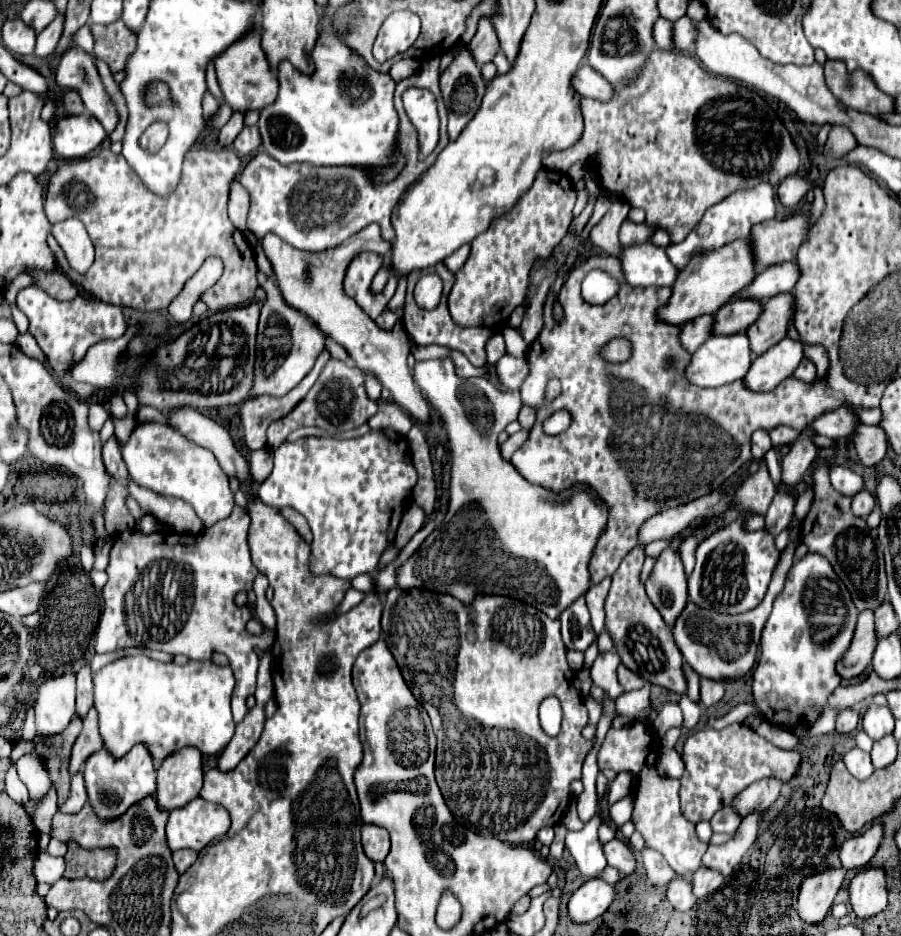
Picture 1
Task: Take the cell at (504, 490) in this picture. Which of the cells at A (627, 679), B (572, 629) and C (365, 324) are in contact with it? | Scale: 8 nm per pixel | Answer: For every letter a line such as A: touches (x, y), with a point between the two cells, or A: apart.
A: apart
B: touches (570, 605)
C: touches (420, 389)

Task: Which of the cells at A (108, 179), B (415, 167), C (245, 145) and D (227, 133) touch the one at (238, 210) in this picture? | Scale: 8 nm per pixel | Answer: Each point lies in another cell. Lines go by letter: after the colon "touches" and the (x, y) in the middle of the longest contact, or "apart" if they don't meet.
A: touches (227, 210)
B: touches (248, 201)
C: apart
D: apart

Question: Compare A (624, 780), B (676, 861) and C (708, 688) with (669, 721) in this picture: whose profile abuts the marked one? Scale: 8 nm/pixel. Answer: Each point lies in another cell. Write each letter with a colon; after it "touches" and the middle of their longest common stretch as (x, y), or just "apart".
A: apart
B: touches (654, 731)
C: apart

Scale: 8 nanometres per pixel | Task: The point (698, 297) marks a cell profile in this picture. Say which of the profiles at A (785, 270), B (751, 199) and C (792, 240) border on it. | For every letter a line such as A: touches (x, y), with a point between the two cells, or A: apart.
A: touches (743, 286)
B: touches (730, 242)
C: touches (752, 254)

